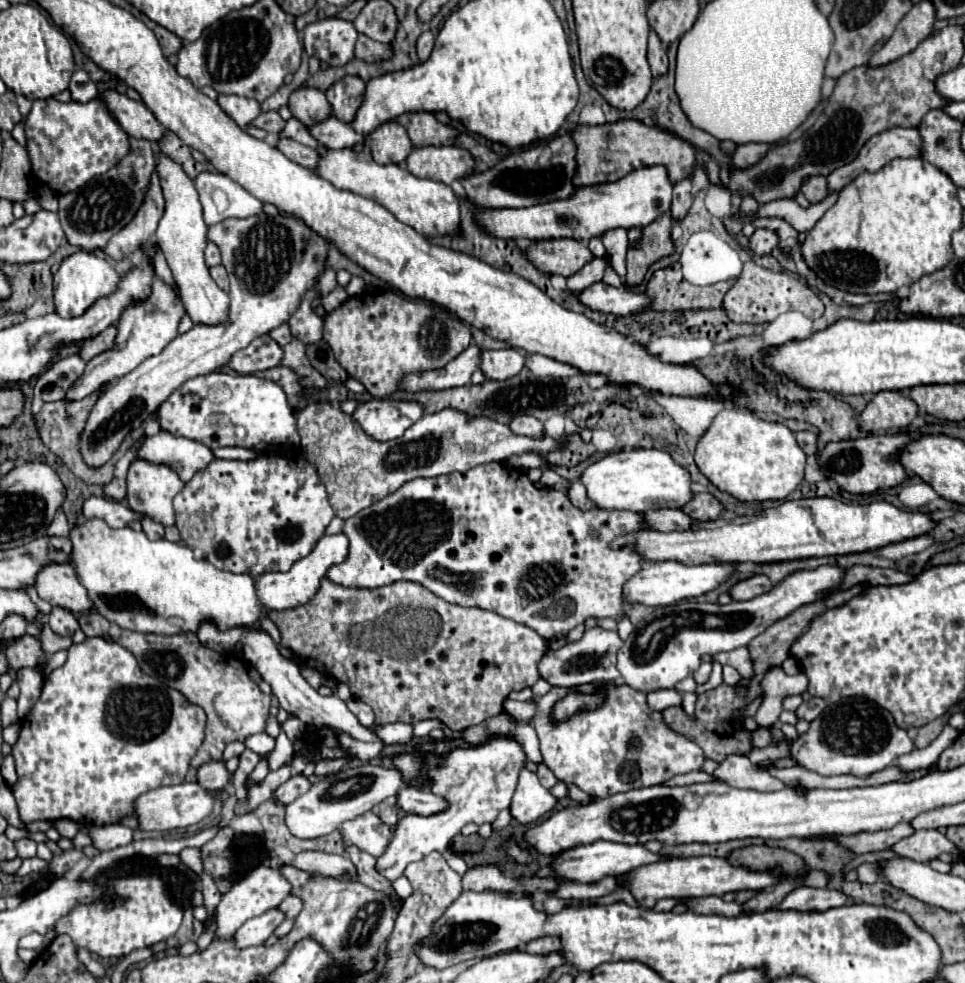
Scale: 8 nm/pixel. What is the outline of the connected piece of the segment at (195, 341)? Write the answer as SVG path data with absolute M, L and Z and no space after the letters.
M268 214L226 218L208 228L208 240L218 244L230 278L232 304L228 322L218 326L196 324L190 332L176 336L160 354L150 356L130 374L114 380L106 388L92 408L92 414L88 414L84 434L80 436L80 452L88 466L104 466L120 448L122 440L134 428L140 428L142 422L168 398L168 394L180 388L188 378L204 376L222 368L234 352L284 324L298 308L308 286L316 284L318 276L326 268L328 242L304 226L302 220L286 214L276 218Z

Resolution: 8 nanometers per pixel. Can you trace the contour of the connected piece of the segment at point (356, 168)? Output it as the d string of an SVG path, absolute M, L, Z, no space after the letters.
M350 148L344 150L328 150L322 154L316 170L322 178L332 182L340 190L350 190L364 198L370 198L390 210L400 222L412 226L416 232L426 238L434 236L452 236L460 232L460 206L458 198L450 186L436 180L414 178L406 168L398 164L376 164L370 152L354 152Z

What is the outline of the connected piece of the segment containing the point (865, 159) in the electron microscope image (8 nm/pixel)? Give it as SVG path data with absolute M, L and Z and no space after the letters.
M916 128L884 130L884 134L876 134L870 138L860 150L858 158L840 170L834 170L828 176L830 192L842 190L848 182L852 182L862 172L876 172L886 166L894 158L920 158L922 156L922 138Z

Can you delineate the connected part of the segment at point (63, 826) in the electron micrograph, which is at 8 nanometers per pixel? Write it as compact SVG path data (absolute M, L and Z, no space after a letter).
M68 818L56 820L56 822L54 822L54 828L56 828L64 838L70 838L70 840L72 840L72 838L78 834L78 830L80 830L80 826L78 826L76 822L68 820Z

